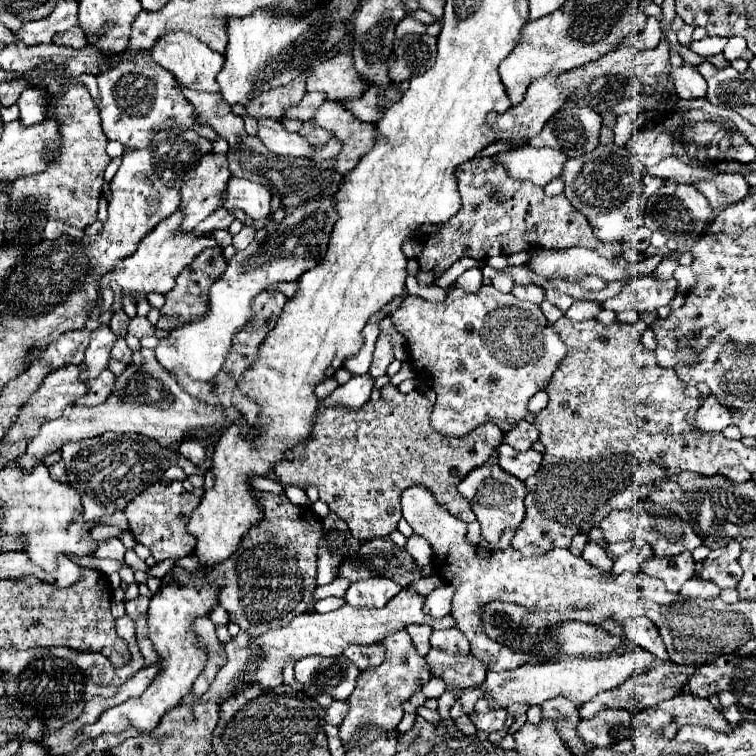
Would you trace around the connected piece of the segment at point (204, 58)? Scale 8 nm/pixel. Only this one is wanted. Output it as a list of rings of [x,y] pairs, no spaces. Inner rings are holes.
[[[187,32],[165,34],[155,40],[149,54],[157,64],[161,64],[165,70],[169,70],[177,80],[181,80],[183,84],[189,84],[189,88],[197,88],[203,92],[219,92],[215,76],[219,74],[219,70],[223,66],[223,56],[213,52],[209,46],[205,46],[201,40],[197,40],[193,34],[187,34]]]

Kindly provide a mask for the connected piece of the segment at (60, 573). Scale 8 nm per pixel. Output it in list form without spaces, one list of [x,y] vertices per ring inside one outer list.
[[[59,556],[59,570],[57,570],[53,584],[69,586],[73,582],[79,582],[79,578],[83,578],[81,574],[83,574],[83,568],[79,564],[75,564],[73,560],[69,560],[65,556]]]

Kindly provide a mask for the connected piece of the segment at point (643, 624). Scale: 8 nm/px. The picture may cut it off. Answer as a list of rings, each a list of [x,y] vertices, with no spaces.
[[[631,618],[631,620],[619,622],[619,626],[623,628],[623,636],[627,640],[631,640],[631,642],[639,644],[641,648],[649,650],[659,660],[667,660],[667,650],[665,650],[665,644],[661,640],[659,628],[651,620],[647,620],[647,618]]]

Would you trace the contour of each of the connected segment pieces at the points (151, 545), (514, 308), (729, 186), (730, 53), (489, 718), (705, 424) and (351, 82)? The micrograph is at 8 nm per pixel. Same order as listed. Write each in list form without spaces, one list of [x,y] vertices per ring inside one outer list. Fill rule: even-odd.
[[[173,480],[171,484],[149,486],[145,492],[135,496],[125,508],[125,516],[129,520],[129,530],[135,536],[135,540],[147,546],[157,562],[163,562],[167,558],[179,560],[183,556],[189,556],[197,544],[197,538],[187,532],[191,512],[197,508],[197,504],[199,498],[187,492],[179,480]]]
[[[483,286],[477,294],[469,294],[463,288],[451,288],[443,302],[405,296],[399,310],[389,318],[403,328],[415,374],[419,374],[425,384],[429,378],[431,388],[437,392],[431,424],[437,432],[447,436],[463,436],[485,422],[493,422],[503,432],[509,432],[529,414],[529,400],[547,388],[549,378],[567,354],[567,346],[555,334],[537,304],[519,302],[513,294],[503,294],[493,286]]]
[[[717,174],[711,180],[701,180],[693,184],[699,192],[705,194],[713,210],[727,208],[745,200],[751,192],[751,186],[739,174]]]
[[[733,36],[733,38],[729,38],[729,42],[727,42],[725,50],[723,50],[723,56],[725,56],[729,62],[735,60],[735,58],[751,60],[751,58],[753,58],[753,52],[747,48],[747,44],[745,44],[745,40],[743,40],[741,36]]]
[[[497,708],[497,710],[481,712],[481,714],[471,712],[471,714],[469,714],[469,718],[471,718],[471,722],[475,724],[475,728],[477,728],[477,730],[483,730],[483,732],[487,732],[487,734],[489,734],[489,732],[495,732],[495,730],[503,728],[507,714],[505,714],[505,710]]]
[[[705,398],[697,412],[697,428],[701,432],[721,432],[731,424],[733,412],[717,398]]]
[[[337,54],[331,60],[317,62],[311,68],[307,90],[325,92],[327,100],[345,100],[361,96],[361,92],[365,92],[365,84],[361,84],[353,72],[351,54]]]

